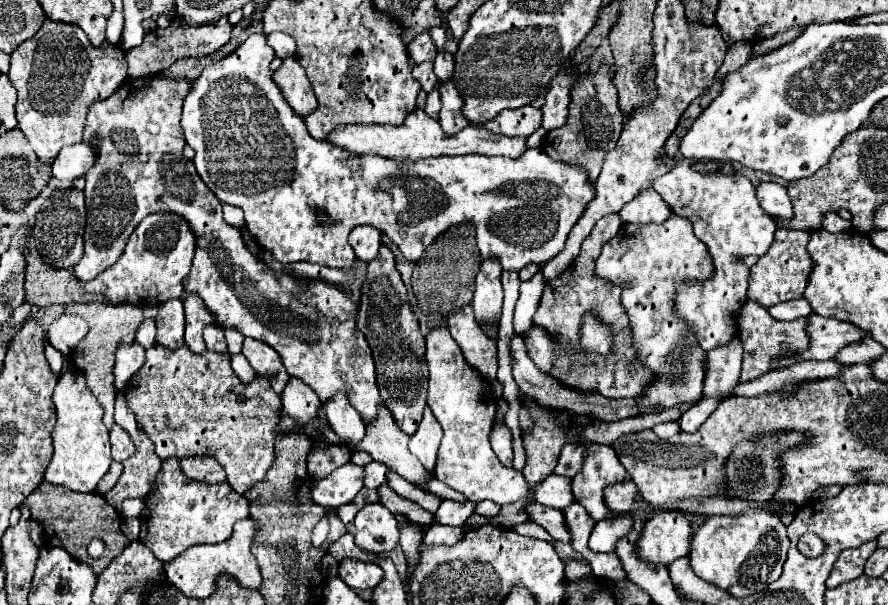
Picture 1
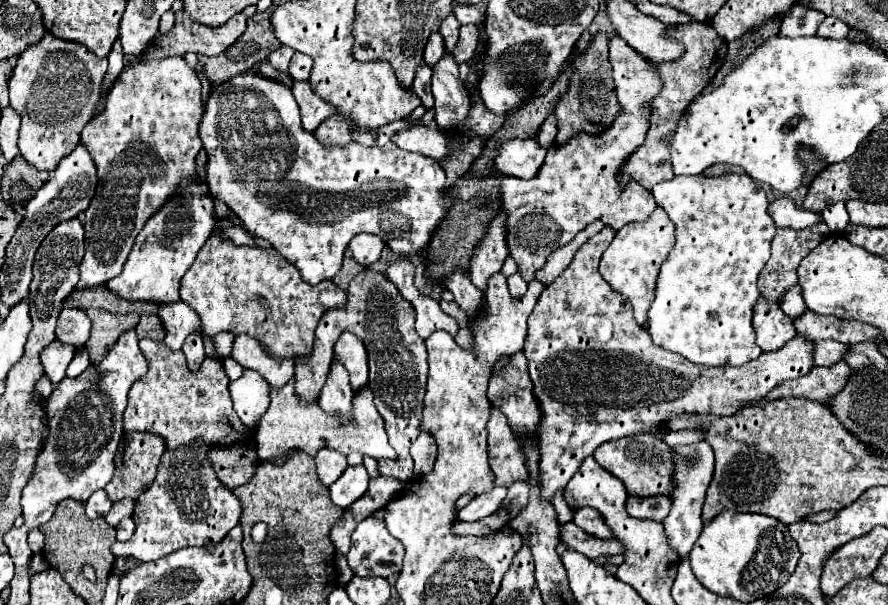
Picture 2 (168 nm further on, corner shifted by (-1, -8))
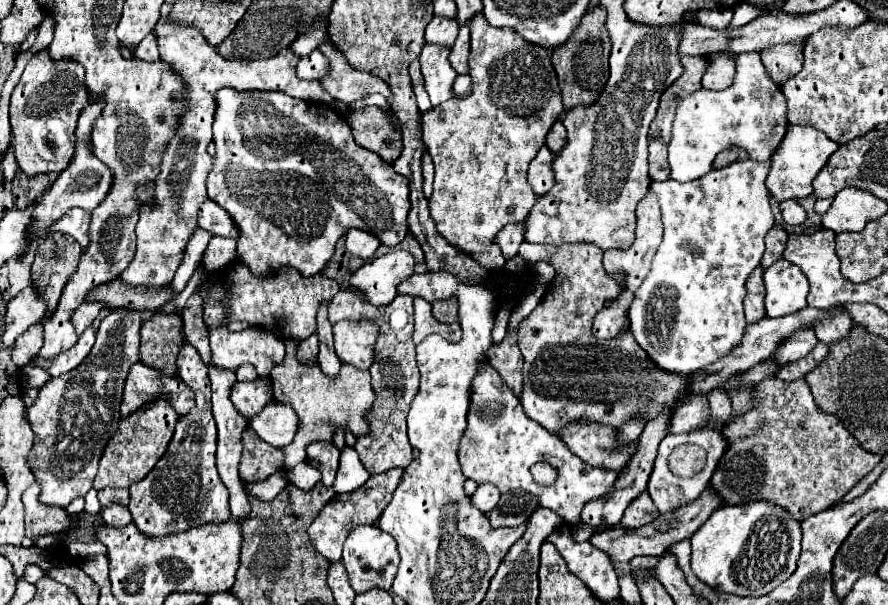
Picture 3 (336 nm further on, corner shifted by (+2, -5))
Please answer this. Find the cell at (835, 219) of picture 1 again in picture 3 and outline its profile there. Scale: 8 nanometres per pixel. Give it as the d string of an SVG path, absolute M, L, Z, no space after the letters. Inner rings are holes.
M784 200L780 204L780 210L782 210L784 222L790 226L802 226L806 220L806 210L796 200Z

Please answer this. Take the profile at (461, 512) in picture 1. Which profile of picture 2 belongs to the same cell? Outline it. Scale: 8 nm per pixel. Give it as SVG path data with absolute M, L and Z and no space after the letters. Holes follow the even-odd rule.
M495 487L487 495L475 497L467 507L463 507L457 513L457 519L459 521L479 521L479 519L493 515L493 511L497 511L501 501L505 499L505 491L507 491L507 487Z

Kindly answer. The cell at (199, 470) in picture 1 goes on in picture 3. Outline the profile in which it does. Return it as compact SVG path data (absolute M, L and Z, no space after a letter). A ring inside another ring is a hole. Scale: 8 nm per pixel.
M246 428L242 434L242 460L240 460L240 478L246 482L260 482L272 476L274 472L282 472L282 452L264 440L252 428Z

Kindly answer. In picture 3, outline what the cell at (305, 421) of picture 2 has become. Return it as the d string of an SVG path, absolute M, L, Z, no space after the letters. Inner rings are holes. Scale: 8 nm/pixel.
M284 340L286 344L286 360L282 360L282 364L276 364L274 370L270 372L270 380L272 380L272 388L274 388L274 400L282 402L282 404L290 404L296 414L300 416L300 426L298 426L298 434L294 438L292 444L284 446L284 468L294 468L298 462L304 462L306 458L306 446L314 440L330 440L334 436L334 428L342 426L344 430L352 430L352 434L358 438L362 434L366 434L368 430L368 422L364 418L364 412L370 410L372 402L374 402L374 390L372 390L372 382L370 382L370 372L368 370L358 370L352 364L342 362L342 368L338 372L338 376L334 376L334 380L330 380L330 376L326 376L318 364L304 364L296 360L296 352L298 352L298 340Z

